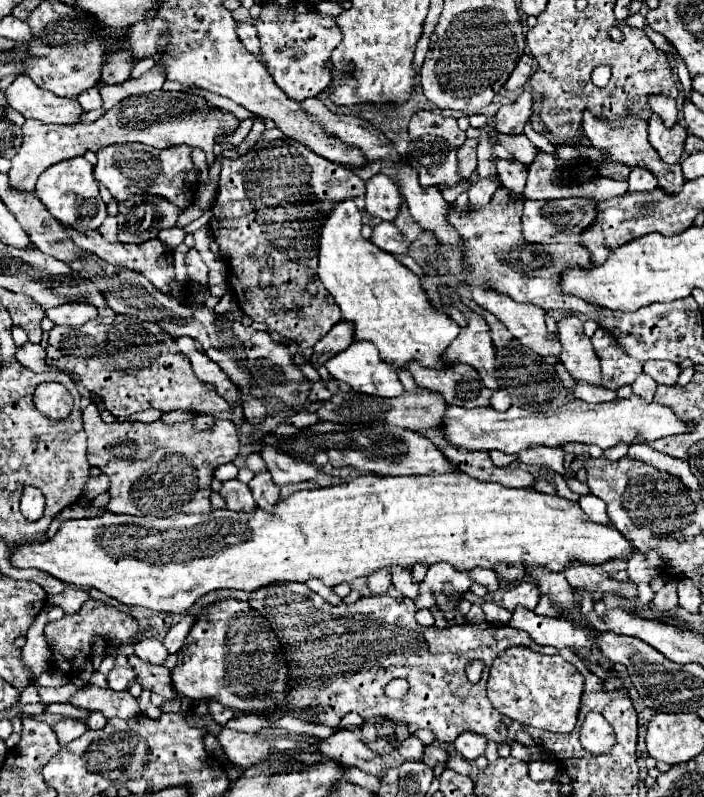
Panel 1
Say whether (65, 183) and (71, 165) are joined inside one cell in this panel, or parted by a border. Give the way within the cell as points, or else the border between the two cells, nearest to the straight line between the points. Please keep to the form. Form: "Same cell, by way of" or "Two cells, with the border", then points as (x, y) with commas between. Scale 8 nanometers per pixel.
Same cell, by way of (67, 173)

